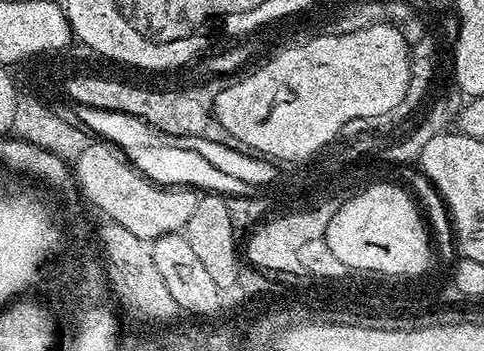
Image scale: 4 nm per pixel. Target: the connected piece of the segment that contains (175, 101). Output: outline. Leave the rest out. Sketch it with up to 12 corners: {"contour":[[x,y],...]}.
{"contour":[[130,81],[130,105],[100,105],[174,137],[253,154],[214,116],[218,89],[155,91]]}

